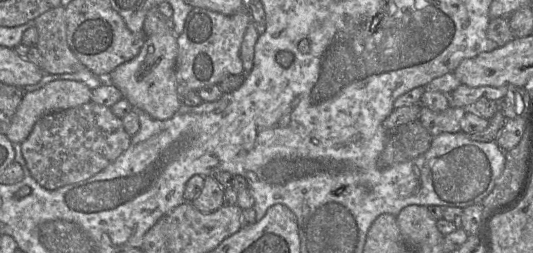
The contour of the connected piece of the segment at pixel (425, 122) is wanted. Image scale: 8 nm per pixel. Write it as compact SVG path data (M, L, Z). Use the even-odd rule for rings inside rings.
M421 106L418 122L433 136L442 133L461 132L461 120L465 113L465 108L449 107L444 111L435 112L427 107Z

